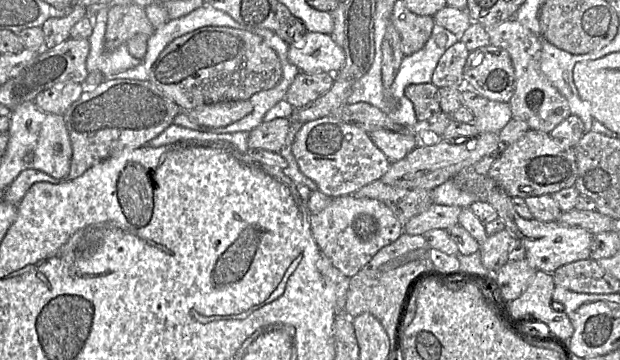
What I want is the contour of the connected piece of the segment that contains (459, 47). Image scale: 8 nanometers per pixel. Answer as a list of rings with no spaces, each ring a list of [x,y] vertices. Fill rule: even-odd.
[[[461,40],[447,48],[432,74],[431,83],[437,88],[463,88],[463,68],[469,52]]]

